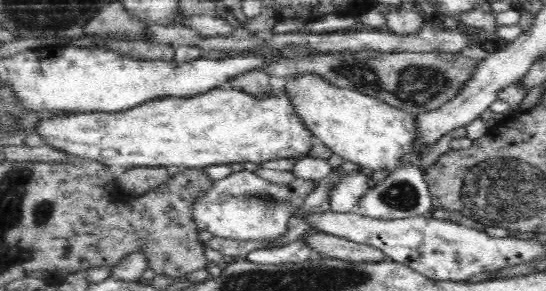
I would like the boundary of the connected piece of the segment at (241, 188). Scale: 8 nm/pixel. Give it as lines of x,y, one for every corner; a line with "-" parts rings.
238,171
216,180
211,190
206,192
192,206
192,219
198,228
207,230
214,237
234,240
261,240
272,244
286,236
288,220
294,216
306,201
306,196
314,192
315,181
295,177
292,182
282,184
274,180
264,180
251,171

